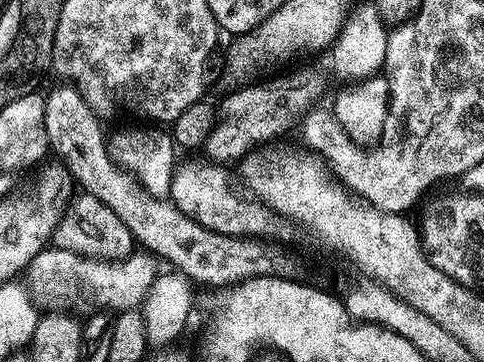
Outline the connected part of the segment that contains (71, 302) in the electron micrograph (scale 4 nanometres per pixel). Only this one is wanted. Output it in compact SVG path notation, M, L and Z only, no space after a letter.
M45 246L26 269L26 287L40 310L88 308L109 313L130 312L143 305L158 275L157 261L148 254L133 254L122 260L91 260L55 246Z

